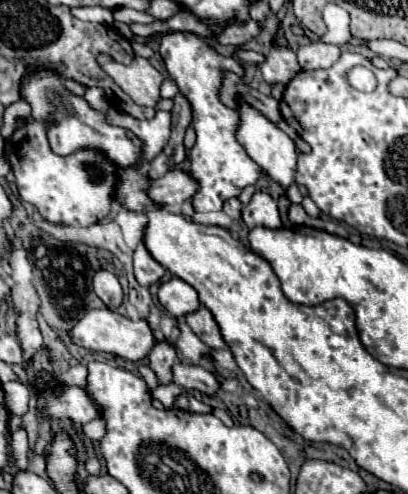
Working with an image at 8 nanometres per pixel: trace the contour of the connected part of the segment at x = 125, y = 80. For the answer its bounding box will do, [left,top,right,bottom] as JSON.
[97,53,163,107]

